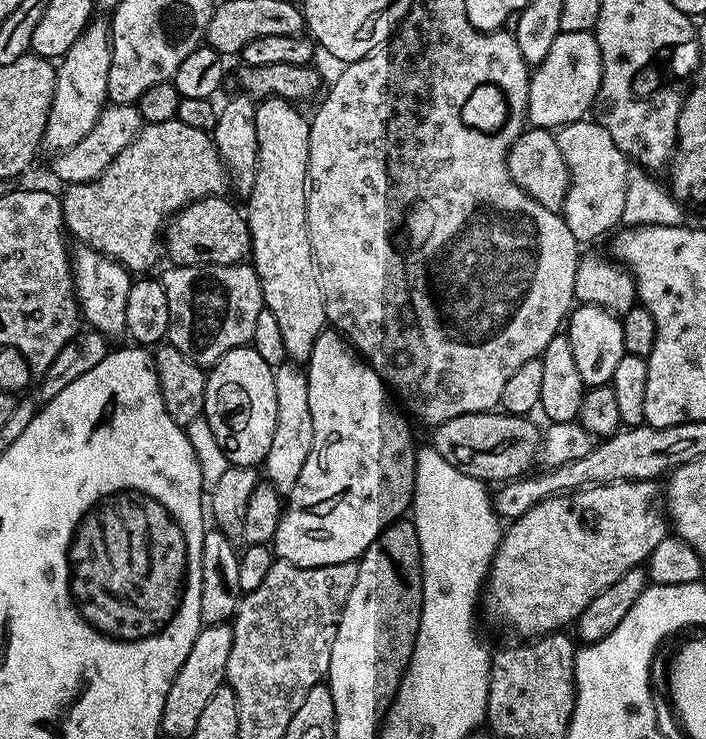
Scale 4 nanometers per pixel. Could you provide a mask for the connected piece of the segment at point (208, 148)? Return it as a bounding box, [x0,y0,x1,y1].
[60,119,230,274]

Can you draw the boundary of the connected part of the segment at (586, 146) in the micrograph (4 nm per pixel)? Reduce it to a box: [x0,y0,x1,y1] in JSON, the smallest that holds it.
[555,118,630,242]

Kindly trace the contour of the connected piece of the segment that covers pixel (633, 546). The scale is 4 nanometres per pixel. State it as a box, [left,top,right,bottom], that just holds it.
[482,480,666,638]

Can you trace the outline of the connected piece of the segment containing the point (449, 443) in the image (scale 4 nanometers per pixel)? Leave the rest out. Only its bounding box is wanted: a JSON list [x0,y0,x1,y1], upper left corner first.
[430,410,542,482]

